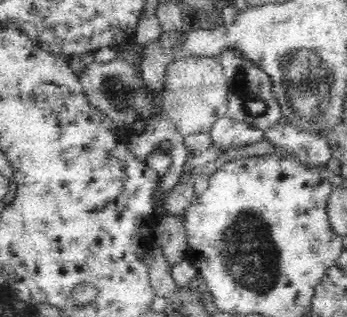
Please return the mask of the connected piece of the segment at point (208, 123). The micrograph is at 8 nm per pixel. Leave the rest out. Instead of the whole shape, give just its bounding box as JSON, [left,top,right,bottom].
[166,57,231,138]

